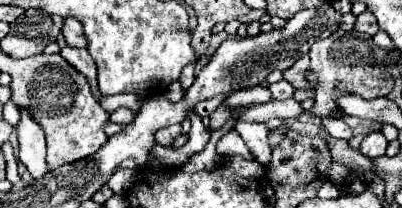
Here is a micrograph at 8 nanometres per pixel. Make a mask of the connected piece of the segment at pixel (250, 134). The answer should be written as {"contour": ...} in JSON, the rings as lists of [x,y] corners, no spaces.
{"contour":[[[239,122],[237,132],[245,140],[247,148],[251,150],[253,158],[261,164],[267,166],[271,160],[271,146],[267,142],[267,126],[265,124],[251,124],[251,122]]]}

